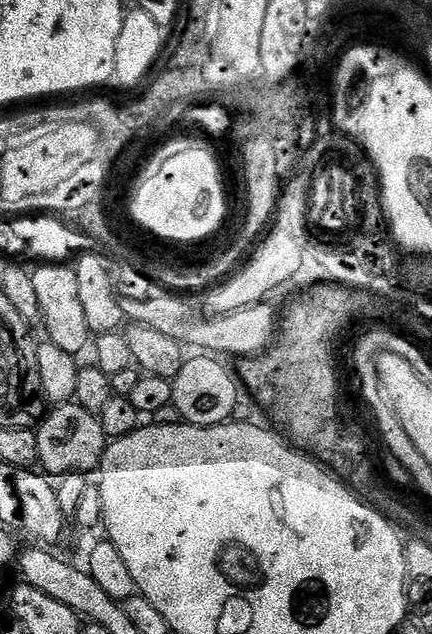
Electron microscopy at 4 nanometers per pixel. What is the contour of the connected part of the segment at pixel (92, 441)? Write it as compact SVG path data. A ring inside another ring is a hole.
M77 402L51 407L43 416L42 423L37 425L36 431L38 464L43 473L54 478L67 476L70 472L93 473L93 468L95 471L101 465L102 455L108 447L101 419L95 413L84 410Z

